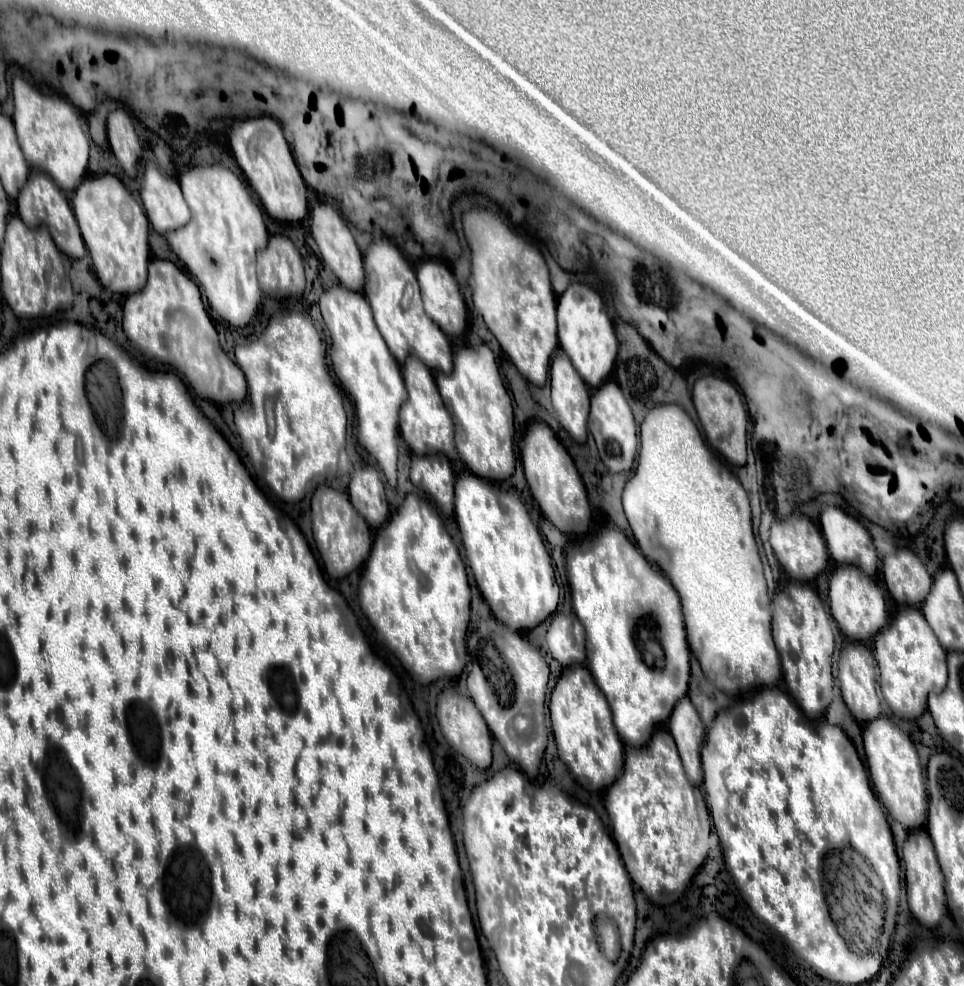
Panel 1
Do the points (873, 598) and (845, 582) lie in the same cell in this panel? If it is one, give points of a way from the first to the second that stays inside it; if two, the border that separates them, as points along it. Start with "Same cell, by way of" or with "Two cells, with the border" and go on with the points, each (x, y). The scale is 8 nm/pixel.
Same cell, by way of (852, 576), (847, 572)

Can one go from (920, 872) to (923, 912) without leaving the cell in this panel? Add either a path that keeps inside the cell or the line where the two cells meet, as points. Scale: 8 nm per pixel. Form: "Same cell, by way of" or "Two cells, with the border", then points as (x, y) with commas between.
Same cell, by way of (933, 877), (929, 898), (929, 911)

